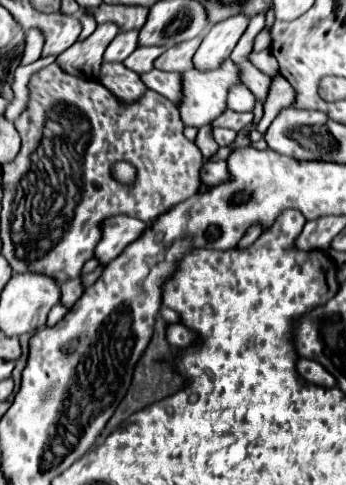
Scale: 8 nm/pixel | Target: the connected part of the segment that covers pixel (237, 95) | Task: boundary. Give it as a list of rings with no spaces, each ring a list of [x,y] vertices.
[[[236,85],[236,87],[230,89],[228,107],[230,107],[232,111],[252,111],[252,107],[254,107],[254,95],[250,93],[248,87]]]

